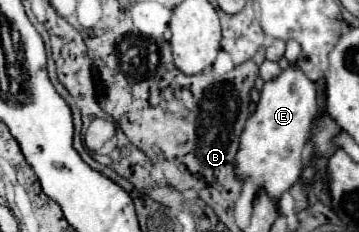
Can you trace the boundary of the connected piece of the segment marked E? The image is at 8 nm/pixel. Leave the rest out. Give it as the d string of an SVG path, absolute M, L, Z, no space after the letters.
M296 65L284 69L278 77L264 83L260 103L244 125L240 151L236 157L238 175L252 177L258 189L266 189L272 199L288 191L302 171L302 153L310 141L312 123L316 117L316 85Z

